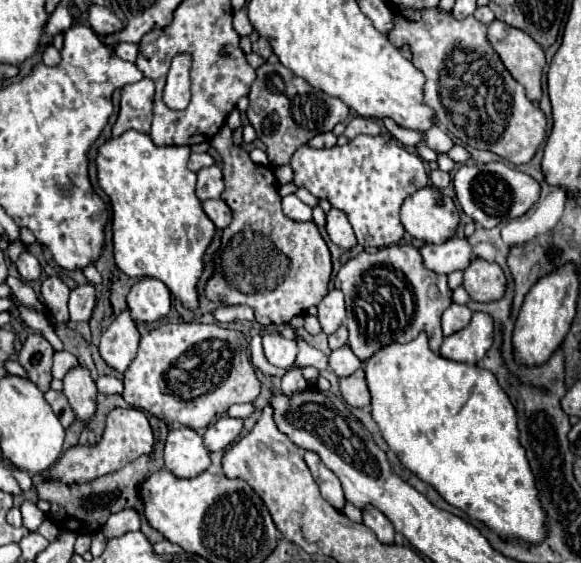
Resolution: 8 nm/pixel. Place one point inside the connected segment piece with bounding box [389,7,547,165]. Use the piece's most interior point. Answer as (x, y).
(474, 97)

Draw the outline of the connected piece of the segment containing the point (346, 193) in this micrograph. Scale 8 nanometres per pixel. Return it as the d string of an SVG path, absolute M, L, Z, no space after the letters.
M357 135L347 145L335 145L331 149L311 149L303 145L293 153L289 165L293 167L293 183L297 187L305 187L315 197L329 199L333 207L345 211L355 229L355 237L363 247L399 243L405 233L405 227L399 221L401 203L429 183L423 159L383 135Z

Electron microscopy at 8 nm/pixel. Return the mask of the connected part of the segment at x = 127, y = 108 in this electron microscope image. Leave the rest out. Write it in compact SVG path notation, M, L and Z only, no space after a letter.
M141 79L121 89L121 109L117 123L113 125L113 137L129 129L149 133L153 115L153 93L155 83L151 79Z

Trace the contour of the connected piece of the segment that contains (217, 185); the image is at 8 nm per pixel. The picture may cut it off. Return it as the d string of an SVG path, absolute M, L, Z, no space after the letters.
M207 167L197 173L197 197L205 199L219 199L223 193L223 177L219 167Z

